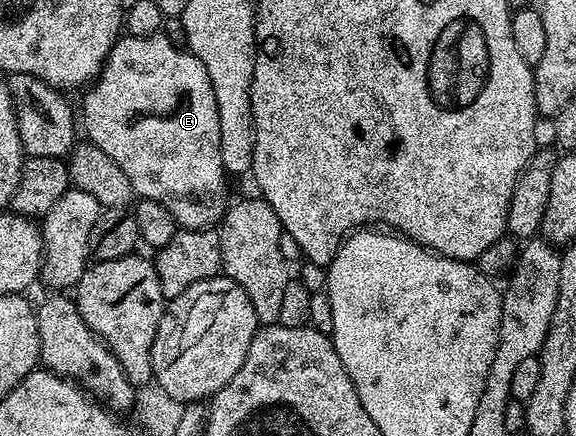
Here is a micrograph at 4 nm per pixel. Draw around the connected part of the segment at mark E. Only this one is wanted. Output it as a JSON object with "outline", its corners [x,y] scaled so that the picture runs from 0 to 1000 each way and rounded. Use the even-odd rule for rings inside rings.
{"outline":[[[203,83],[179,158],[167,174],[167,183],[151,197],[149,211],[153,216],[146,222],[142,296],[144,303],[146,296],[153,303],[151,321],[158,330],[168,333],[177,346],[184,346],[184,356],[191,356],[191,365],[198,365],[198,374],[205,374],[205,383],[212,383],[219,411],[226,411],[231,445],[238,454],[252,452],[253,456],[267,456],[267,466],[281,466],[281,475],[288,475],[288,484],[295,484],[295,493],[302,493],[307,518],[323,525],[359,525],[373,518],[382,500],[389,495],[392,477],[389,450],[396,443],[394,429],[389,427],[392,399],[385,374],[385,337],[382,335],[382,303],[378,300],[378,236],[372,227],[372,200],[365,190],[365,172],[358,172],[354,147],[337,124],[328,122],[325,110],[313,106],[311,112],[295,87],[285,83]]]}

